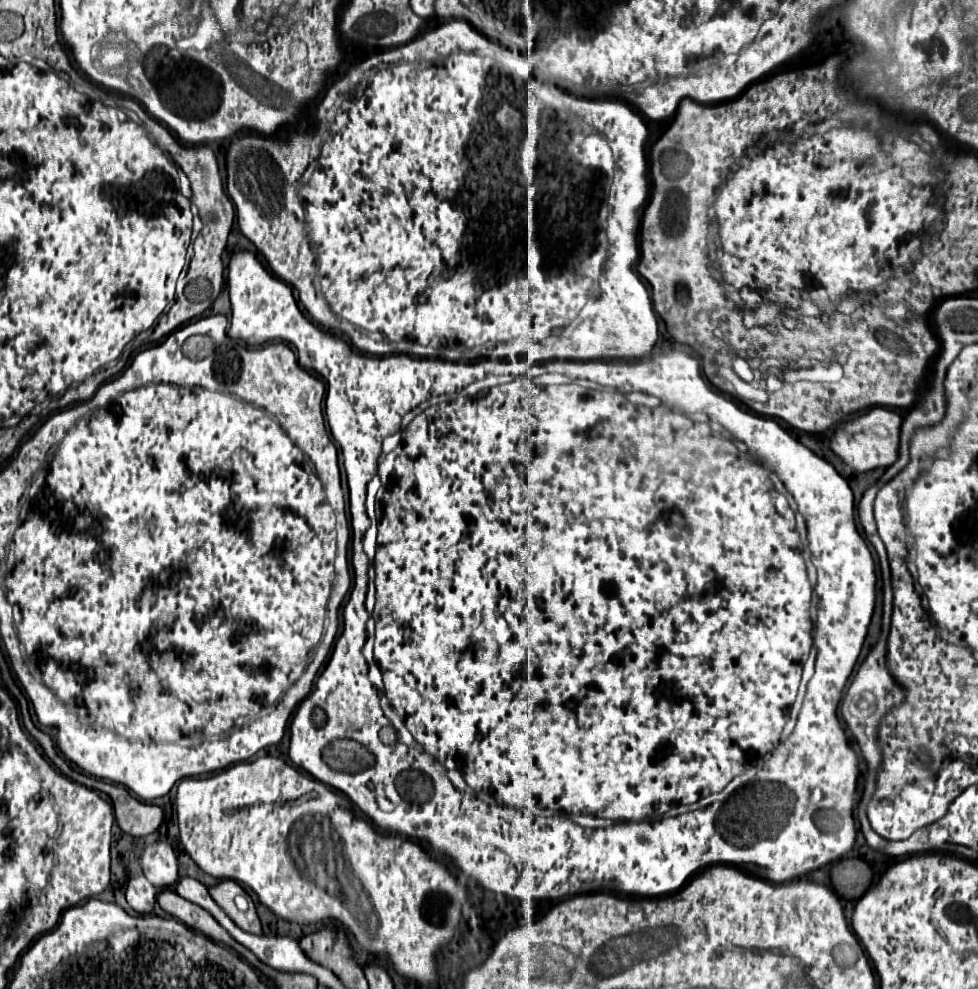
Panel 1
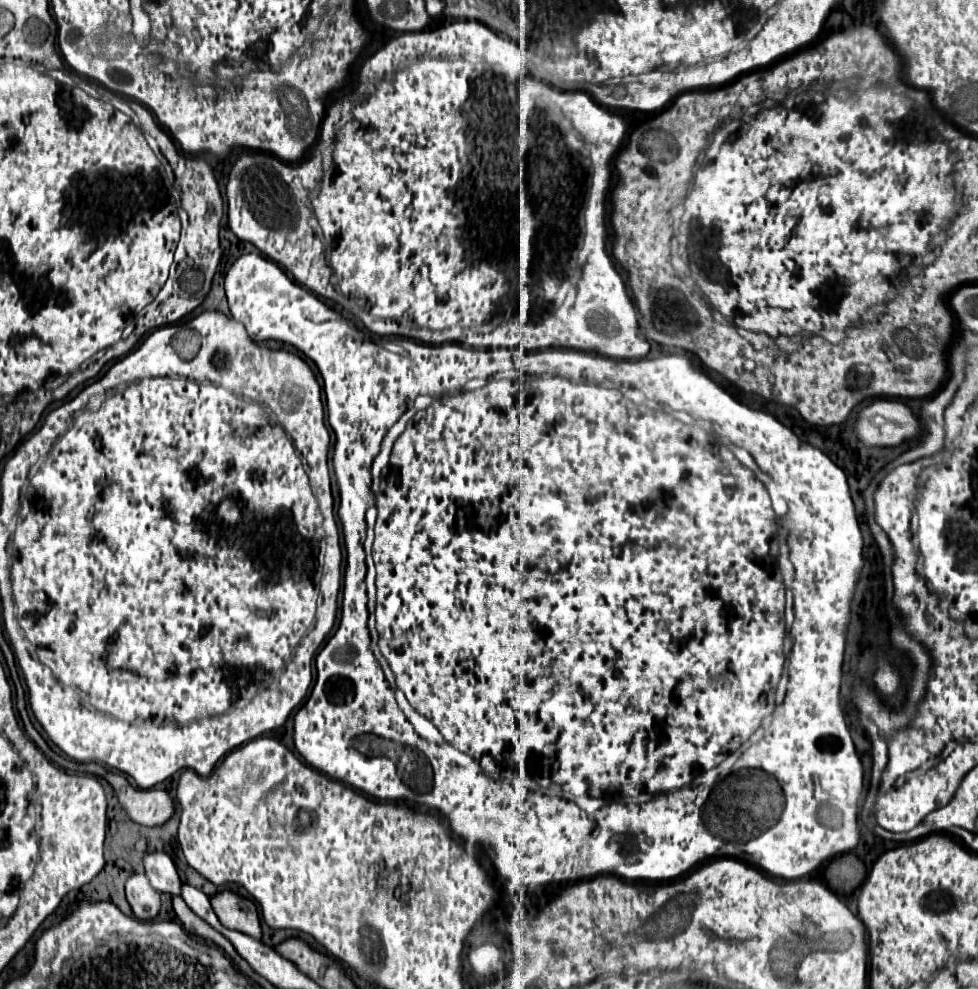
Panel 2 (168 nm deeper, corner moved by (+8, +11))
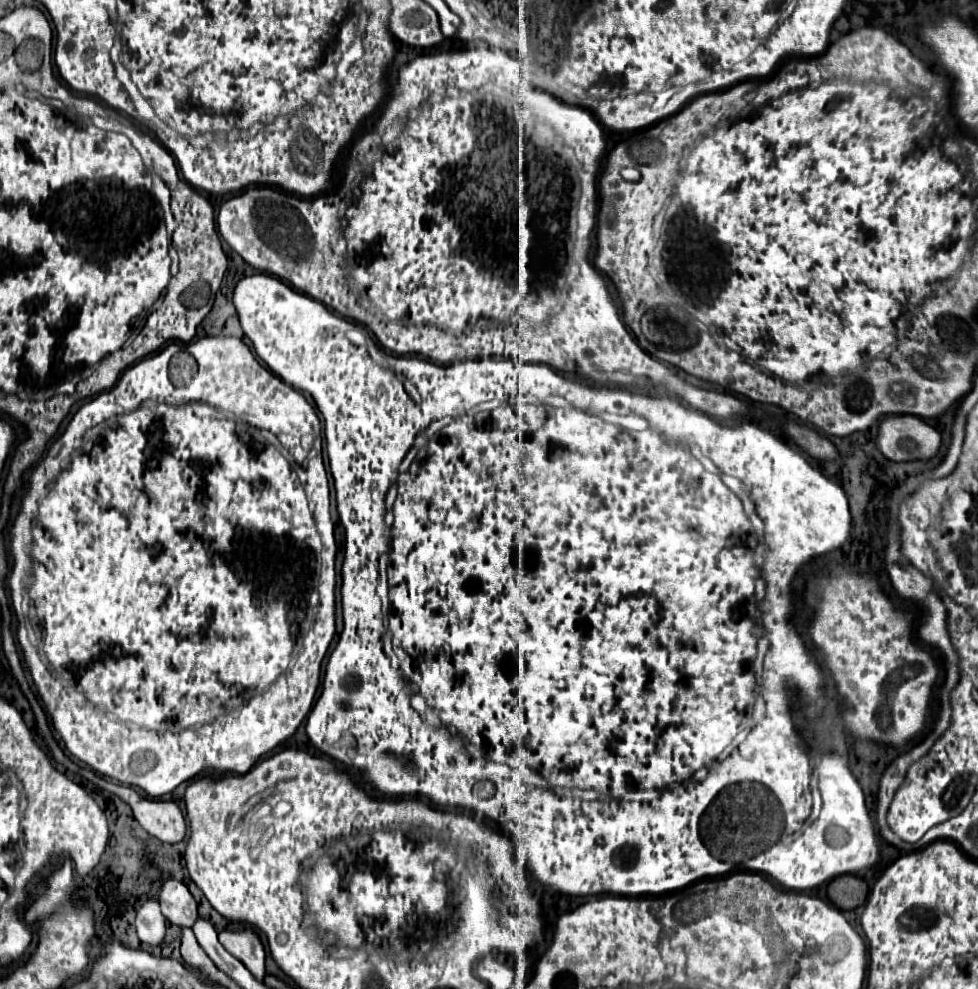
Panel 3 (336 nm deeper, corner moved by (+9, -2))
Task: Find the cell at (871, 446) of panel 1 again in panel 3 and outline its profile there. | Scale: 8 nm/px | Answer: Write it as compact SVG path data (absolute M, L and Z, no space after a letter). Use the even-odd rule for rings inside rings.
M892 415L880 423L878 449L890 461L928 461L942 445L942 435L914 415Z

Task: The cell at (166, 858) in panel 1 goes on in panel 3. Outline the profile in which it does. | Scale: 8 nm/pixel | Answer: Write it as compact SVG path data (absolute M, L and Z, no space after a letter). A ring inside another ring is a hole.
M168 879L160 889L160 907L164 917L178 927L194 927L198 919L198 903L188 887L176 879Z

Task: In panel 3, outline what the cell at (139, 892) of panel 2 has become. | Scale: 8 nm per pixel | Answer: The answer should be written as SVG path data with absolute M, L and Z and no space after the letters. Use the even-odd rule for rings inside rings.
M146 901L136 913L136 931L142 943L156 947L166 935L166 917L162 917L160 905L156 901Z

